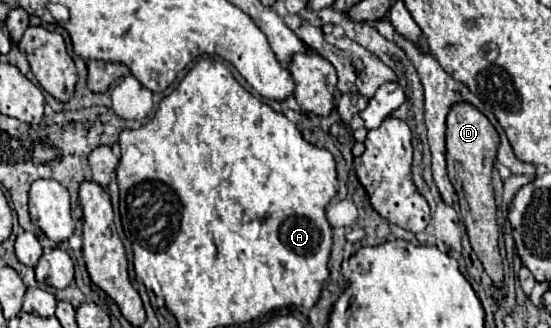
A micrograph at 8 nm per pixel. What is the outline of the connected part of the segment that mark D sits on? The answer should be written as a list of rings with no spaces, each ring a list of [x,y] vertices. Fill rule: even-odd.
[[[458,103],[448,113],[446,121],[446,159],[448,159],[448,177],[460,197],[460,211],[464,217],[464,225],[470,237],[470,245],[478,259],[484,265],[484,271],[490,275],[492,285],[496,289],[504,283],[502,273],[502,257],[498,251],[498,225],[496,225],[496,201],[492,191],[492,169],[498,149],[498,133],[490,125],[490,121],[470,103]]]

